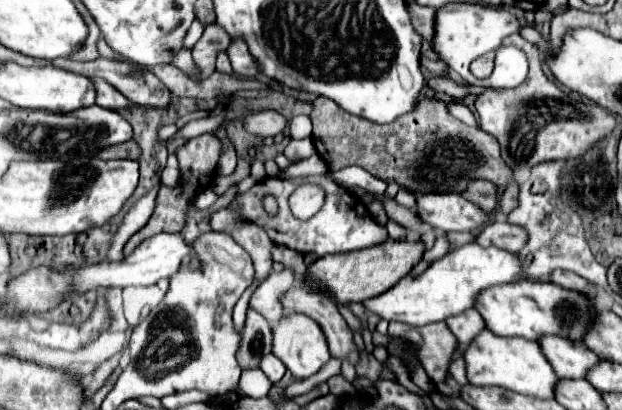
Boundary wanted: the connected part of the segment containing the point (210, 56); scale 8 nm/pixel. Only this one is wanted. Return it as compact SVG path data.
M208 24L202 38L192 48L192 58L202 70L202 78L208 78L216 70L216 56L220 52L226 52L228 46L230 46L228 34L224 34L220 26Z

